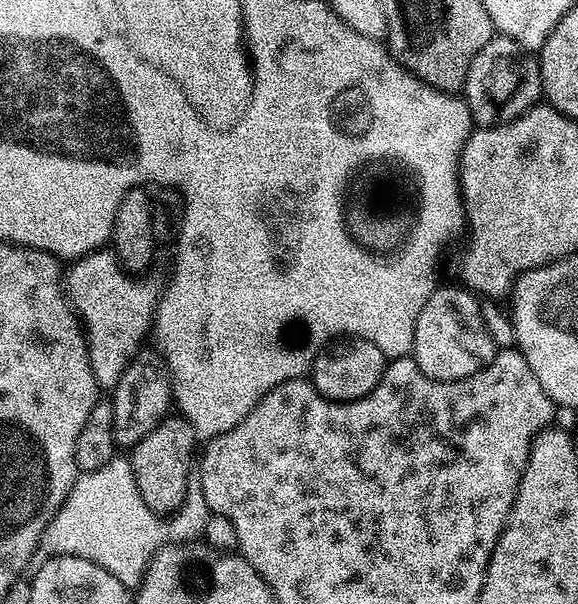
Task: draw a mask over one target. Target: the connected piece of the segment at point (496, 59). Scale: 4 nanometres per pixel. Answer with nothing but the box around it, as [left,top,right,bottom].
[464,34,543,128]

